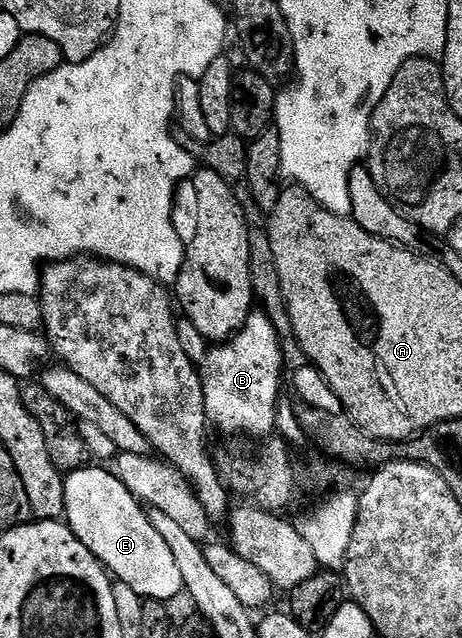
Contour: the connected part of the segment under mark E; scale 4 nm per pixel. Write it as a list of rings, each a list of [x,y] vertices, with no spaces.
[[[87,466],[79,471],[69,473],[63,484],[65,486],[65,513],[64,518],[80,542],[87,546],[110,574],[117,580],[124,582],[140,594],[143,599],[152,599],[171,603],[172,599],[182,596],[185,588],[180,570],[176,567],[176,558],[168,547],[168,542],[157,533],[152,526],[149,513],[128,490],[113,471],[106,471],[102,466]]]

